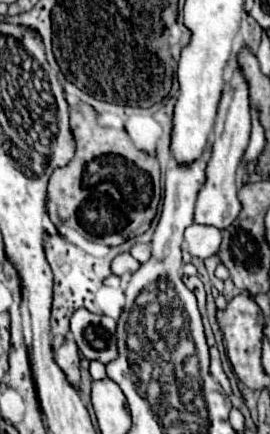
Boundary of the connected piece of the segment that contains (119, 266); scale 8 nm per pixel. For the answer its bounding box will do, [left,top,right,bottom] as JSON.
[112,253,140,277]

